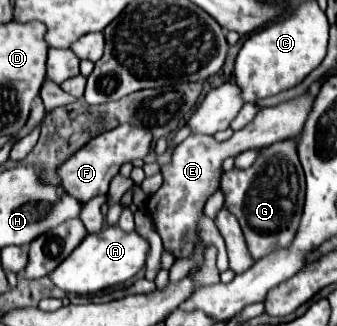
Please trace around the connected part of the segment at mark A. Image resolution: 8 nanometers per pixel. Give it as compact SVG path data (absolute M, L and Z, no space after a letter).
M104 226L100 232L88 234L74 252L52 272L50 280L62 288L64 292L74 294L94 294L98 290L122 284L130 278L134 278L148 258L150 244L144 236L140 236L136 230L126 232L120 226Z

